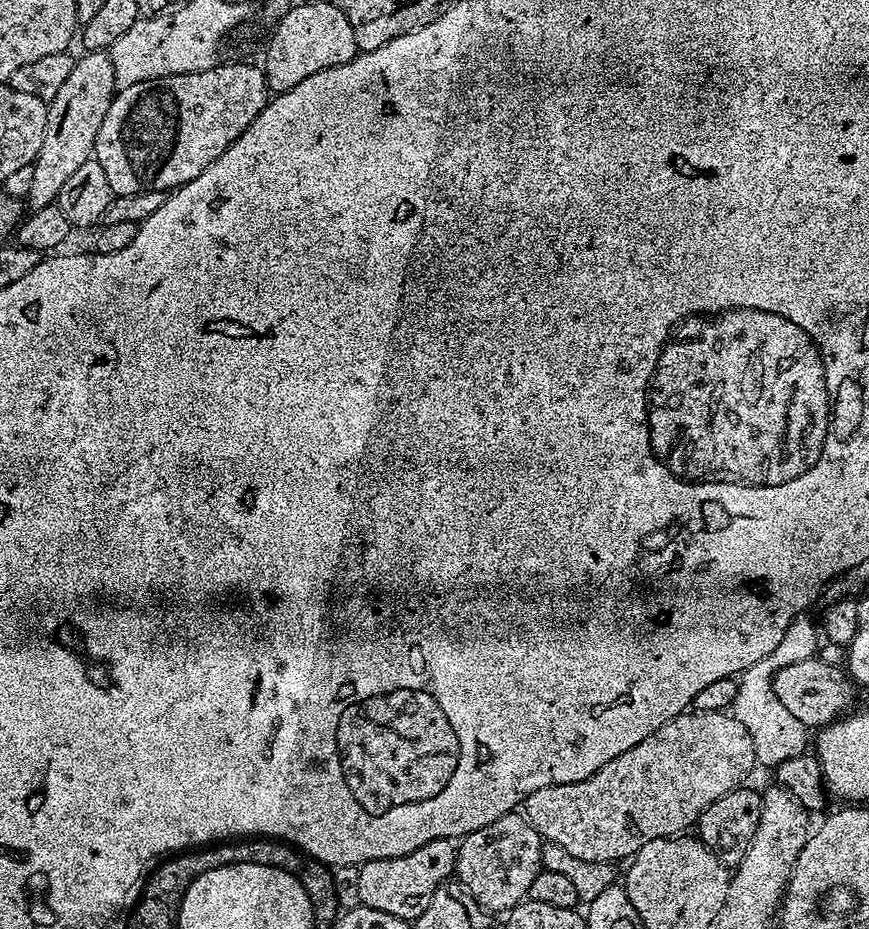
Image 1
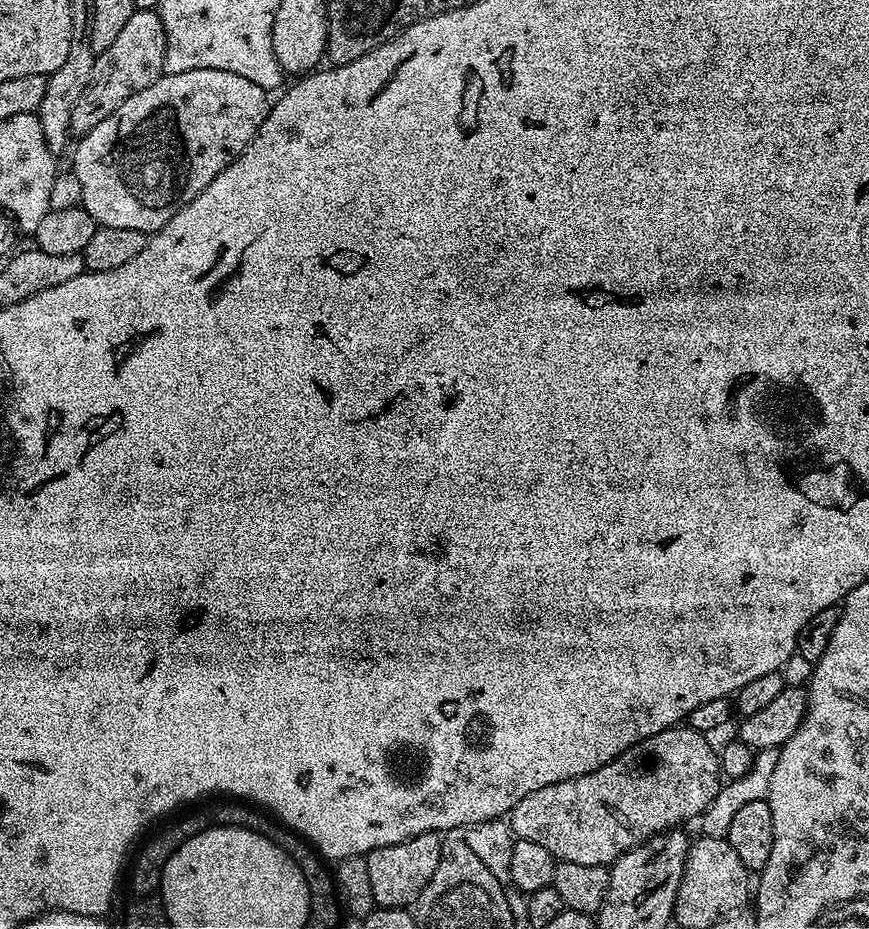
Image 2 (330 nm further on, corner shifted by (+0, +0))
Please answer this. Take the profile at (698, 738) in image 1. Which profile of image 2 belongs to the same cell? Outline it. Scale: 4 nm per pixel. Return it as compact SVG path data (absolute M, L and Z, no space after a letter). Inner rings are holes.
M677 726L667 728L642 742L638 742L633 748L626 749L621 756L614 758L606 766L602 766L596 772L582 774L578 778L570 778L562 782L554 782L550 786L542 786L542 790L534 790L518 802L510 813L510 827L512 835L516 840L525 840L526 842L538 842L538 846L543 846L545 850L550 850L550 854L556 857L557 861L578 862L582 866L598 866L603 864L611 866L616 863L616 859L622 854L626 854L631 848L637 848L638 845L650 839L651 836L657 836L660 832L667 832L675 829L677 826L684 826L687 820L695 821L703 816L705 810L714 802L714 798L720 793L722 787L722 773L720 771L720 757L717 749L712 749L712 744L707 735L703 732L696 732L693 728L687 726Z

